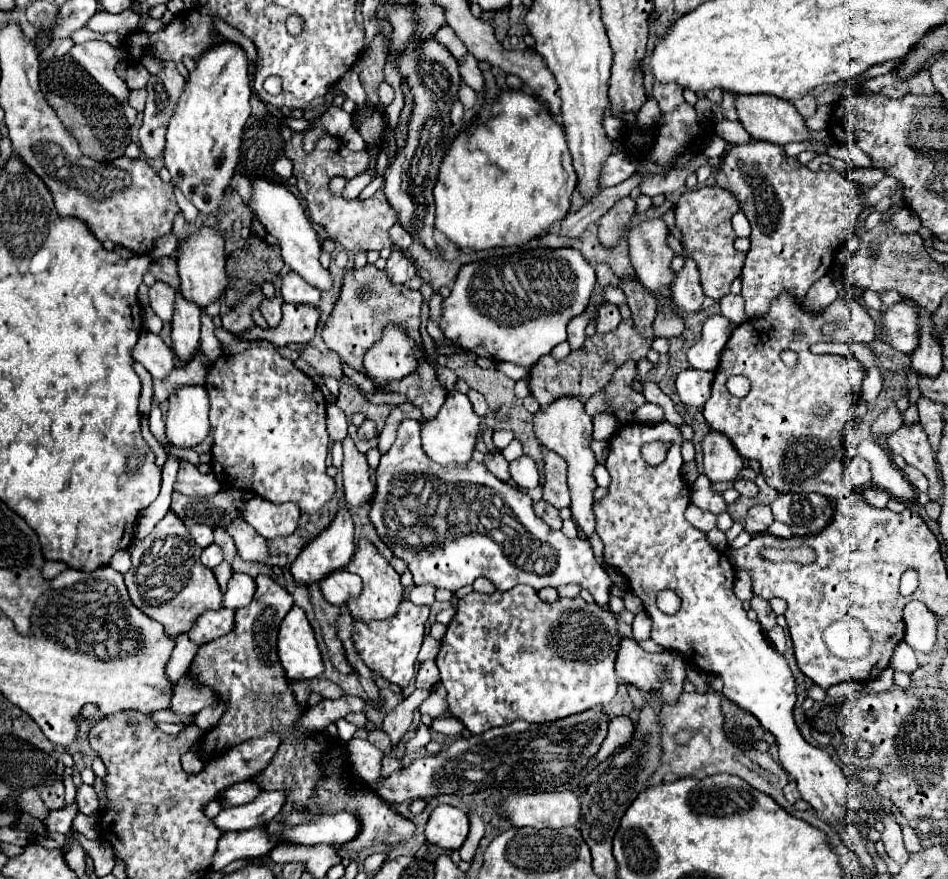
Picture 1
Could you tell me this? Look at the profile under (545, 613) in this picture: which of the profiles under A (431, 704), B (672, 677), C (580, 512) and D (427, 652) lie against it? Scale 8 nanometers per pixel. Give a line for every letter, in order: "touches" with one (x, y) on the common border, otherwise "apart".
A: touches (446, 696)
B: touches (615, 661)
C: apart
D: touches (438, 651)

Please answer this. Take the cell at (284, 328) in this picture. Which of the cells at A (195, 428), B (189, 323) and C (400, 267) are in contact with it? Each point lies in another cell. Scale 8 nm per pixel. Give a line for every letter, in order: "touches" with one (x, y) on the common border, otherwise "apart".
A: apart
B: apart
C: apart

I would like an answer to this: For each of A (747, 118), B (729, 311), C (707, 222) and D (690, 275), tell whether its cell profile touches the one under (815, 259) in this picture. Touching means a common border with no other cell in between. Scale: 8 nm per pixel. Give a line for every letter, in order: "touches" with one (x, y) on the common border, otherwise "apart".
A: touches (769, 141)
B: touches (744, 306)
C: touches (731, 193)
D: apart

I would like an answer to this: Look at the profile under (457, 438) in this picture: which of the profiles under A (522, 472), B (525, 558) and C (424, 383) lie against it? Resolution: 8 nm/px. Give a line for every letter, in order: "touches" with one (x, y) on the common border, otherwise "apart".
A: apart
B: touches (431, 458)
C: touches (438, 409)

